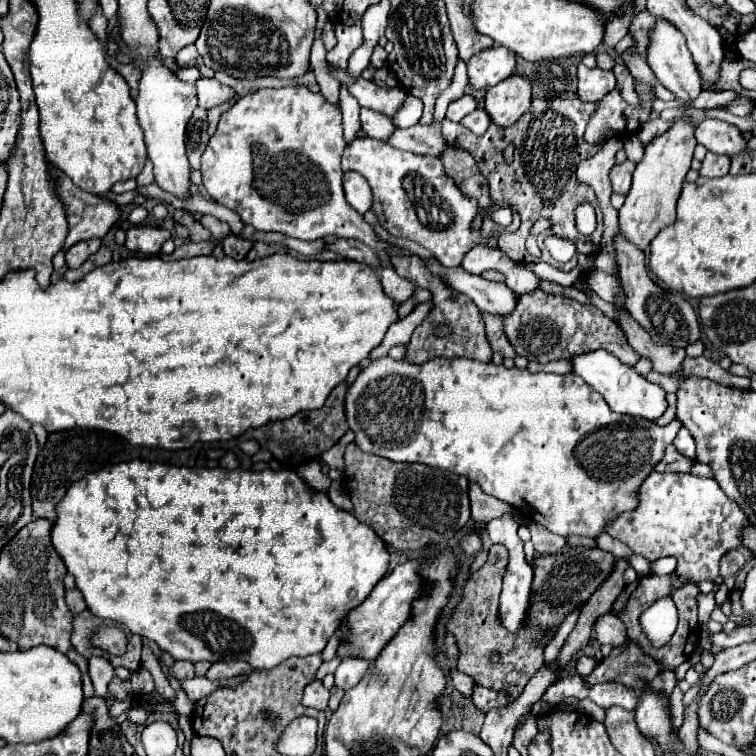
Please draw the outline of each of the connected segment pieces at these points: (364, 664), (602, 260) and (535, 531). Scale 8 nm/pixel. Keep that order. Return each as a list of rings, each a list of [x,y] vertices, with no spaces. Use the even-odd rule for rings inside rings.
[[[346,657],[340,661],[336,673],[334,673],[334,687],[338,689],[350,689],[354,687],[362,675],[366,675],[366,671],[372,667],[372,661],[360,659],[360,657]]]
[[[598,253],[598,257],[596,257],[596,269],[600,269],[600,271],[604,271],[604,273],[610,273],[610,275],[614,275],[614,273],[618,273],[618,269],[614,269],[614,257],[610,255],[610,253]]]
[[[530,523],[528,529],[532,533],[532,543],[534,543],[534,549],[536,549],[538,555],[556,553],[556,551],[560,551],[566,545],[564,537],[546,531],[546,527],[538,527],[538,523]]]

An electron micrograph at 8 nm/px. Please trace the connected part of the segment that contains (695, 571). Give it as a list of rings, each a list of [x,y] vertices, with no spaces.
[[[650,473],[644,481],[642,487],[638,489],[638,507],[634,511],[624,511],[618,515],[618,519],[610,521],[606,527],[606,533],[614,539],[620,539],[626,543],[634,553],[644,555],[648,561],[660,559],[660,557],[676,557],[678,559],[678,575],[688,575],[696,581],[700,579],[710,579],[714,581],[718,577],[718,561],[720,557],[734,549],[740,547],[740,529],[748,523],[746,515],[734,503],[726,493],[718,487],[714,479],[704,479],[696,477],[690,473]]]

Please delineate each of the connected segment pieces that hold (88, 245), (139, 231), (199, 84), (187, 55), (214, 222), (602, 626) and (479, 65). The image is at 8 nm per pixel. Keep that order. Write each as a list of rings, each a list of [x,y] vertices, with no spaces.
[[[92,239],[92,241],[82,241],[82,243],[78,243],[78,245],[74,245],[74,247],[70,247],[68,251],[66,251],[66,265],[70,267],[70,269],[76,269],[76,267],[80,267],[90,255],[94,255],[98,249],[100,249],[100,239]]]
[[[132,225],[126,231],[126,243],[124,247],[128,251],[138,251],[146,255],[158,255],[162,249],[162,243],[170,239],[170,231],[162,227],[152,225]]]
[[[200,79],[196,81],[196,97],[198,105],[204,109],[212,109],[216,105],[222,105],[234,97],[234,91],[216,79]]]
[[[188,45],[178,52],[176,63],[178,63],[180,67],[186,67],[186,65],[190,65],[190,63],[192,63],[196,57],[198,57],[198,51],[196,51],[196,47],[194,47],[194,45]]]
[[[210,215],[202,217],[202,225],[210,229],[210,233],[214,235],[216,241],[222,241],[230,233],[230,227],[226,223],[222,223],[222,221],[218,221],[216,217],[210,217]]]
[[[604,615],[596,621],[594,625],[596,637],[602,645],[610,645],[610,647],[620,647],[628,643],[628,633],[626,633],[626,625],[616,617],[616,615]]]
[[[494,45],[486,51],[480,51],[466,63],[468,85],[476,91],[494,87],[496,83],[504,81],[514,73],[514,65],[516,65],[516,55],[506,47]]]

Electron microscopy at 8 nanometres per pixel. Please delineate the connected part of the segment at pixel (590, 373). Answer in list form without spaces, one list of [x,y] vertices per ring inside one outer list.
[[[604,349],[576,355],[576,357],[572,357],[572,365],[574,365],[574,375],[582,377],[592,389],[596,389],[604,397],[604,401],[610,405],[610,409],[616,413],[656,421],[668,407],[666,391],[660,385],[646,381],[646,377],[638,375],[632,367],[620,363],[612,353],[608,353]]]

